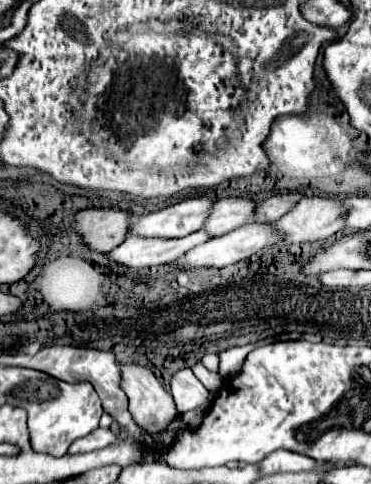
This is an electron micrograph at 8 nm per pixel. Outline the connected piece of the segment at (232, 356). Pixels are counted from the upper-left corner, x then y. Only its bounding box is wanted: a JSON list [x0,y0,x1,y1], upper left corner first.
[220,345,256,379]

